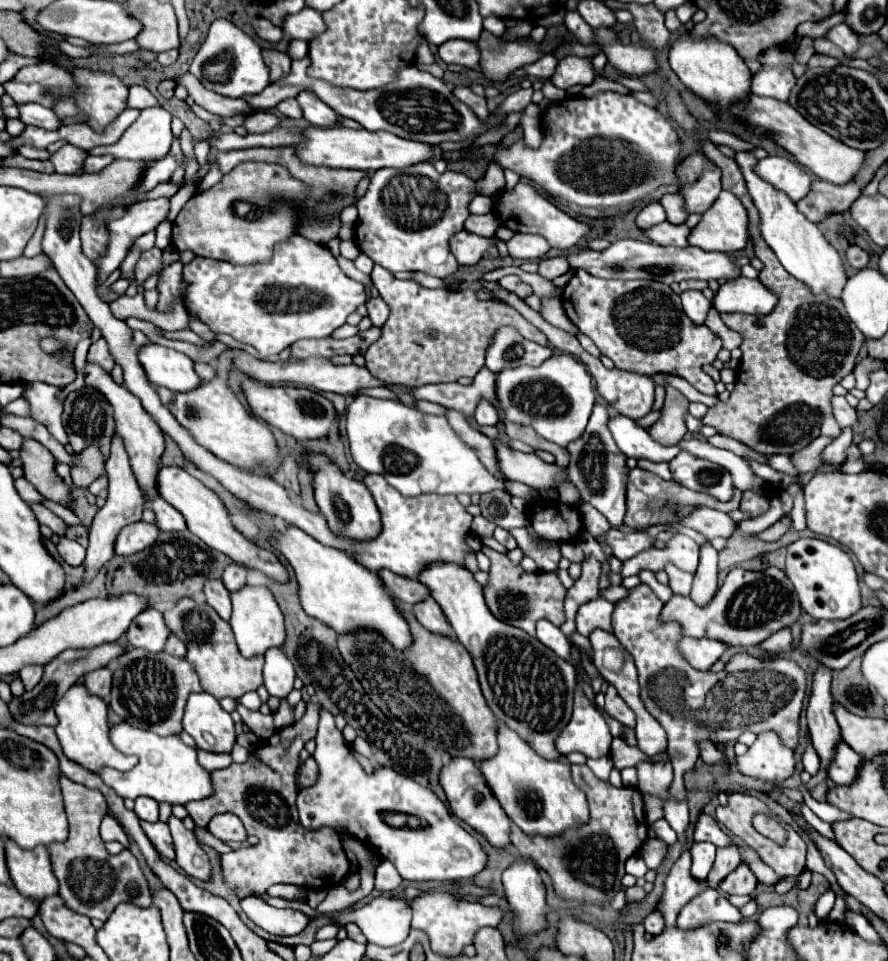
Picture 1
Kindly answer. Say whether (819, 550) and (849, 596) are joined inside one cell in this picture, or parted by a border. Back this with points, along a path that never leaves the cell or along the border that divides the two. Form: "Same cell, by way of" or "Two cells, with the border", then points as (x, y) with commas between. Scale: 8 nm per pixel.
Same cell, by way of (835, 571)

